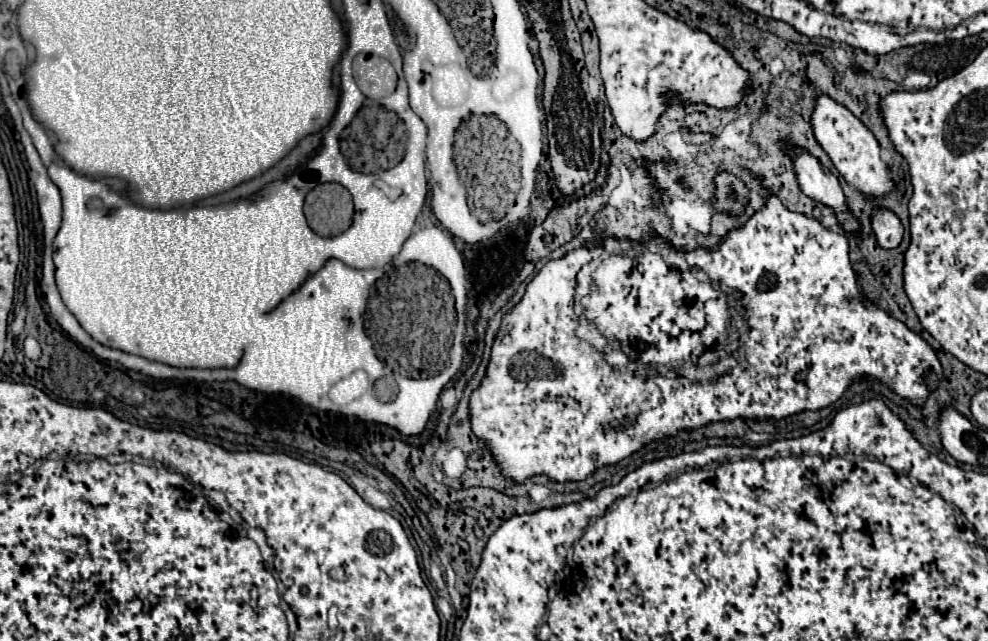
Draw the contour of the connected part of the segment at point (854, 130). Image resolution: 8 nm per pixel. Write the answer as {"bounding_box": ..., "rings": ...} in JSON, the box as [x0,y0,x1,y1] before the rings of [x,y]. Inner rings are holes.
{"bounding_box":[811,95,895,201],"rings":[[[823,95],[821,99],[817,99],[811,123],[813,123],[815,139],[829,153],[831,161],[835,163],[835,167],[851,187],[861,191],[871,201],[885,197],[889,191],[895,189],[895,183],[891,179],[891,167],[879,155],[881,153],[879,141],[849,109],[841,107],[839,103]],[[869,153],[873,153],[871,159],[869,159]]]}

